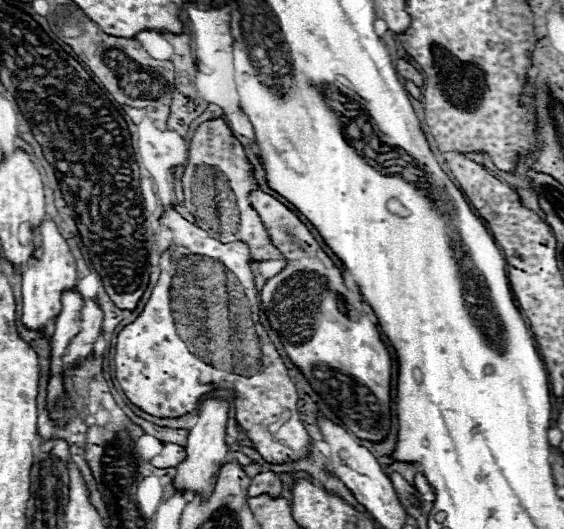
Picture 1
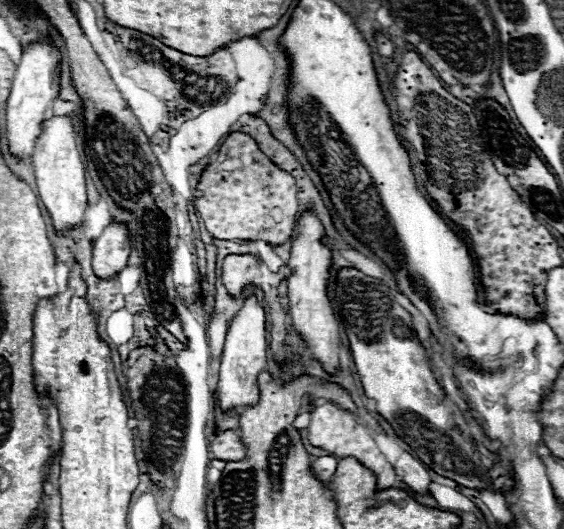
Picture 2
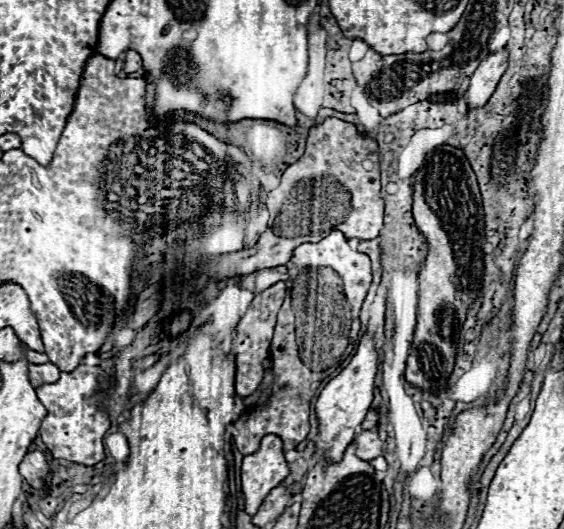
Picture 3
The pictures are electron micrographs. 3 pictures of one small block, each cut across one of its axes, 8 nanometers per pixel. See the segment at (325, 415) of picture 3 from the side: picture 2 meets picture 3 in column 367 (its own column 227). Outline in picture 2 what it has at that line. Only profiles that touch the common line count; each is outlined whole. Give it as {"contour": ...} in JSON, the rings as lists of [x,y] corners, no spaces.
{"contour":[[[248,296],[244,300],[242,310],[236,314],[224,342],[222,350],[222,362],[220,362],[220,376],[218,376],[218,406],[224,414],[228,414],[234,408],[246,408],[254,406],[258,402],[258,374],[264,370],[266,364],[266,314],[262,304],[254,298]]]}

